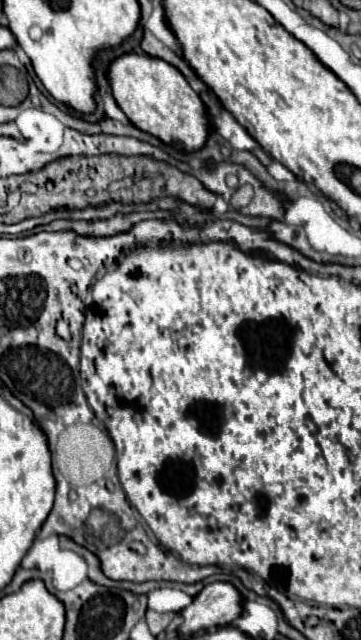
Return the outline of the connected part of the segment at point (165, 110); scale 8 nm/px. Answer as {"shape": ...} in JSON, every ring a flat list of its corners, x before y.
{"shape":[[126,52,108,64,106,80,116,104,136,128,186,152,204,146,208,136,206,108,200,96,172,64,154,56]]}

